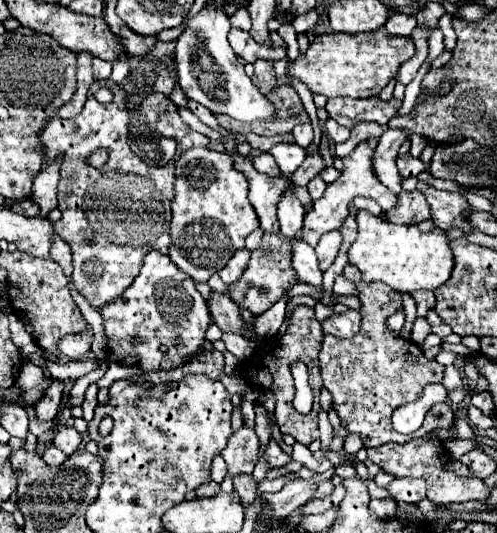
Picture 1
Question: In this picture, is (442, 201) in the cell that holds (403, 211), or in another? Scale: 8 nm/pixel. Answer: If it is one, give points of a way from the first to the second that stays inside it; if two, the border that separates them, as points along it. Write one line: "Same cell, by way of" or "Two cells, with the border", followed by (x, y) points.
Two cells, with the border (403, 191), (417, 190), (424, 192), (426, 200), (428, 201), (428, 204), (430, 204), (431, 219)

